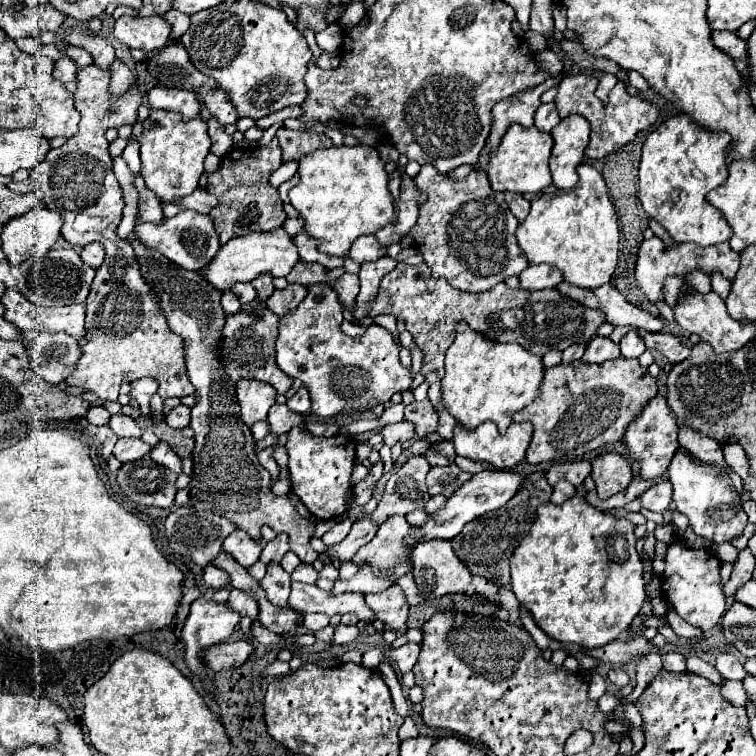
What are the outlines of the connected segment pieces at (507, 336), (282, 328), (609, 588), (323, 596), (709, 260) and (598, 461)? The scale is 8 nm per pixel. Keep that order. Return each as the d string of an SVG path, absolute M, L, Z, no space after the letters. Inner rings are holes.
M399 262L397 268L381 280L375 302L367 308L365 316L373 318L375 314L397 314L405 318L407 330L413 334L417 346L425 354L421 372L429 384L443 378L443 358L447 348L455 338L455 324L467 320L469 326L477 332L487 334L499 342L519 342L533 354L547 354L551 348L565 350L577 342L589 342L595 336L595 330L603 324L603 314L591 310L571 298L559 294L559 290L521 290L509 288L507 284L495 284L491 290L471 294L455 290L445 280L431 278L429 266L417 264L409 266Z
M311 284L305 300L291 310L291 314L285 314L279 320L279 338L275 346L275 358L279 368L291 376L299 378L311 396L311 412L321 418L337 418L341 414L361 414L365 410L371 410L377 404L385 404L391 400L395 392L405 392L411 388L413 376L411 368L405 368L399 360L399 346L393 340L393 334L389 334L385 328L371 324L365 334L355 340L341 330L343 311L339 308L339 300L333 288L327 284Z
M573 496L561 506L547 502L539 506L527 538L511 556L511 590L547 636L559 642L573 642L583 650L601 648L627 632L645 598L643 566L635 542L635 524L593 508L583 496Z
M293 582L291 584L291 598L289 598L289 608L301 612L301 614L311 614L311 612L323 612L327 616L335 614L347 614L353 612L359 616L359 620L371 620L375 618L373 610L367 608L363 594L339 594L331 596L329 592L311 586L311 584L301 584Z
M653 236L651 240L645 240L641 244L641 250L639 250L639 258L637 258L637 268L635 268L635 280L637 284L641 286L643 294L651 300L651 302L657 302L659 298L663 298L663 282L667 276L681 276L685 278L687 272L691 272L686 276L687 282L702 294L707 294L711 291L710 277L706 274L711 274L719 270L727 280L735 278L737 270L739 270L739 254L731 250L729 242L723 242L723 244L715 244L715 246L707 246L707 248L701 248L697 244L679 244L679 246L665 246L657 236Z
M605 452L597 456L593 462L593 480L597 484L597 494L601 500L607 500L609 496L625 490L631 484L631 466L627 458L623 458L617 452Z

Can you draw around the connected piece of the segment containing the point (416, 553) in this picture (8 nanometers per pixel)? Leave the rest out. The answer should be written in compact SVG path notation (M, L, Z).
M429 540L413 548L413 578L425 596L459 594L459 592L465 592L471 584L471 572L455 556L449 540Z

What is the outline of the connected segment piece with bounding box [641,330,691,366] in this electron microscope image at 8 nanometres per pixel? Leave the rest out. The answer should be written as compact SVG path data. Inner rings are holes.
M641 330L641 336L643 336L649 350L659 350L669 360L669 364L673 364L673 366L677 362L683 362L691 354L691 348L679 336L673 336L667 332L651 334L645 330Z

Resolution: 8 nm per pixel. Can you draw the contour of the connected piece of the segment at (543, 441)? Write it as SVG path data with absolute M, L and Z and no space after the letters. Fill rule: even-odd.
M617 358L601 364L575 360L545 368L539 390L539 398L519 410L513 418L515 422L533 424L533 436L525 454L529 464L573 462L581 458L583 452L619 442L627 426L643 410L643 404L657 396L657 380L639 364L639 360Z

